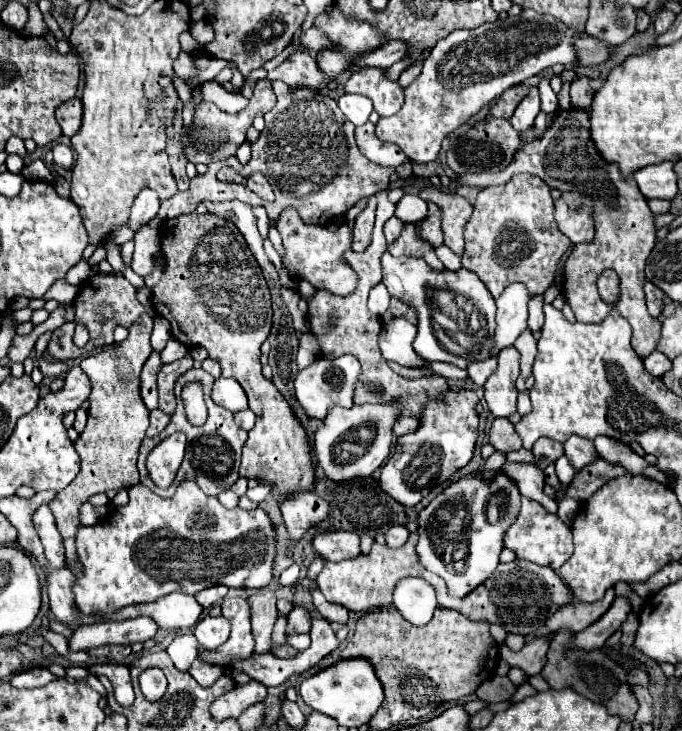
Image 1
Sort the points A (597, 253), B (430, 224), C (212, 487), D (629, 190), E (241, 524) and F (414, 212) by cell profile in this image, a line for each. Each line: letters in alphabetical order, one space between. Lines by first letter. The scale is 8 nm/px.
A D
B
C
E
F

